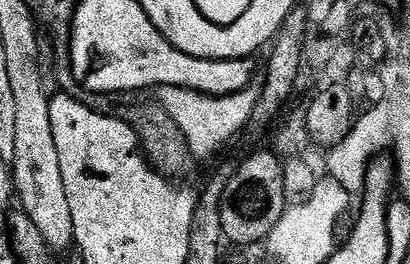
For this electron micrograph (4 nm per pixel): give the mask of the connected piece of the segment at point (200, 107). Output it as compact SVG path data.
M253 85L224 97L201 95L186 87L163 87L159 91L159 102L167 113L171 113L171 117L175 117L175 125L183 129L183 137L187 137L189 148L201 160L215 154L232 135L240 133L245 122L248 124L252 120L258 94L258 88Z

